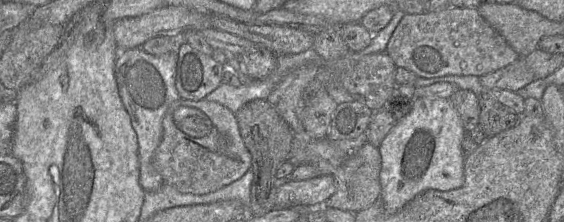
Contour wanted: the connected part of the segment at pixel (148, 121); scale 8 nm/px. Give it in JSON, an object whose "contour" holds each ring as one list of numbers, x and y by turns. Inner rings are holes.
{"contour":[[141,48,120,49,115,61,115,77,123,105,138,139,140,184,145,192,157,190,163,180,153,166,153,156,163,135,163,117,180,96,175,85,177,54,154,56]]}

